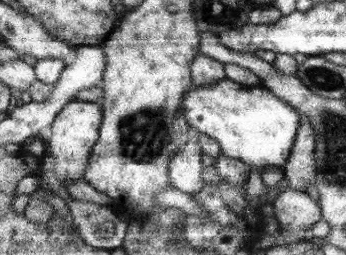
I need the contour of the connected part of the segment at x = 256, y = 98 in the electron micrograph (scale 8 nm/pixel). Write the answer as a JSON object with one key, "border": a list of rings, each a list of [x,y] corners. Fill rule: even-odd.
{"border":[[[229,79],[190,88],[184,96],[183,111],[193,129],[220,143],[222,154],[255,166],[260,172],[265,166],[284,168],[301,119],[293,105],[264,86],[241,86]]]}

